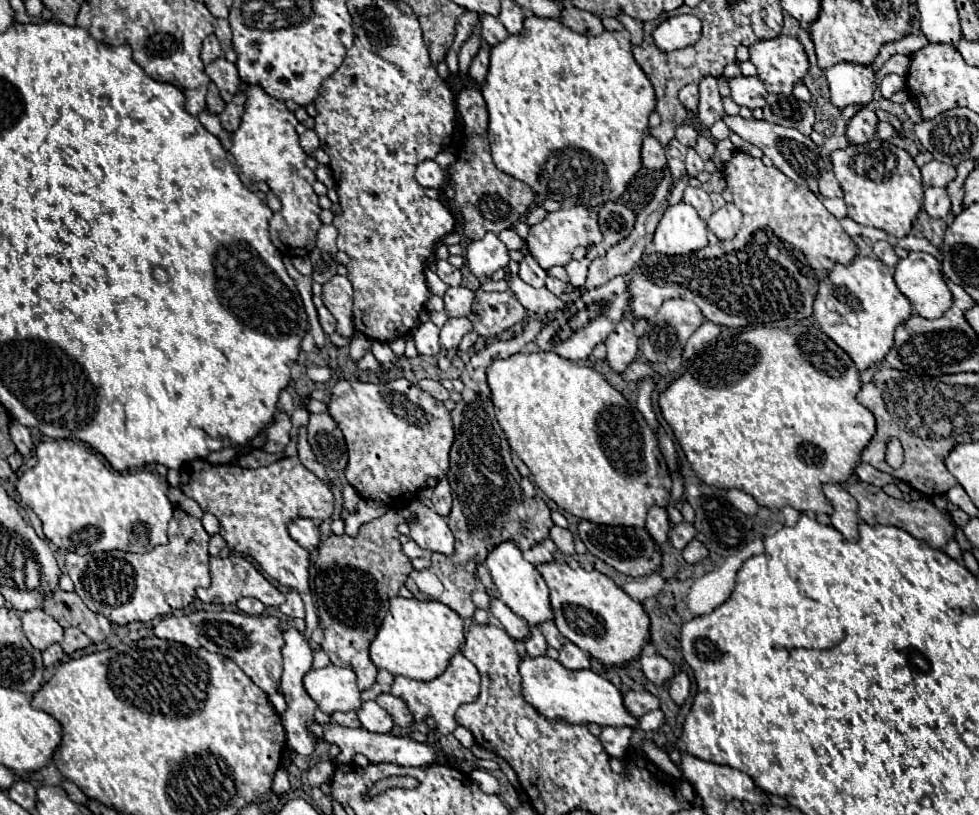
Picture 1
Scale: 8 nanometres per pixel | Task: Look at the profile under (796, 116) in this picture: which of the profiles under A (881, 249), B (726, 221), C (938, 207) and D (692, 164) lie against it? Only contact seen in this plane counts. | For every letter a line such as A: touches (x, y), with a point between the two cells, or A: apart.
A: apart
B: apart
C: apart
D: apart

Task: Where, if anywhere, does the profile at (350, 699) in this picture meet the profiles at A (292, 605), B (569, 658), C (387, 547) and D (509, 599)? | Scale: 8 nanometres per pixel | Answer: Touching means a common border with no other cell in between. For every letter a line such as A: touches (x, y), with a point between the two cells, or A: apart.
A: apart
B: apart
C: touches (352, 670)
D: apart

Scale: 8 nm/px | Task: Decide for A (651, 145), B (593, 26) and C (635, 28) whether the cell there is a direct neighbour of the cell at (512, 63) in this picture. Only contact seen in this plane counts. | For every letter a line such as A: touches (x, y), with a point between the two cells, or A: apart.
A: touches (640, 150)
B: touches (578, 31)
C: touches (629, 35)

